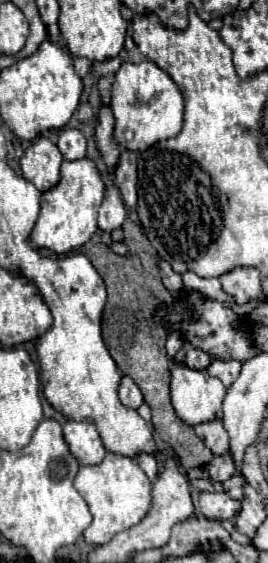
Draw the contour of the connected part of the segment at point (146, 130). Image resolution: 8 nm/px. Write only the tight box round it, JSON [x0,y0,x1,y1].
[112,60,184,150]

